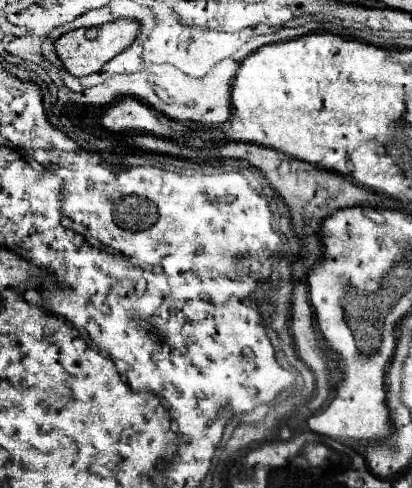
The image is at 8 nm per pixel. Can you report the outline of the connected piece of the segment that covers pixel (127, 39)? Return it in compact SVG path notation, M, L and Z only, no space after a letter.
M130 18L112 20L112 22L102 24L98 28L78 28L78 30L72 30L56 40L56 54L62 60L64 68L72 76L88 76L88 74L100 70L116 54L124 52L136 40L138 32L140 32L140 22L130 20Z

